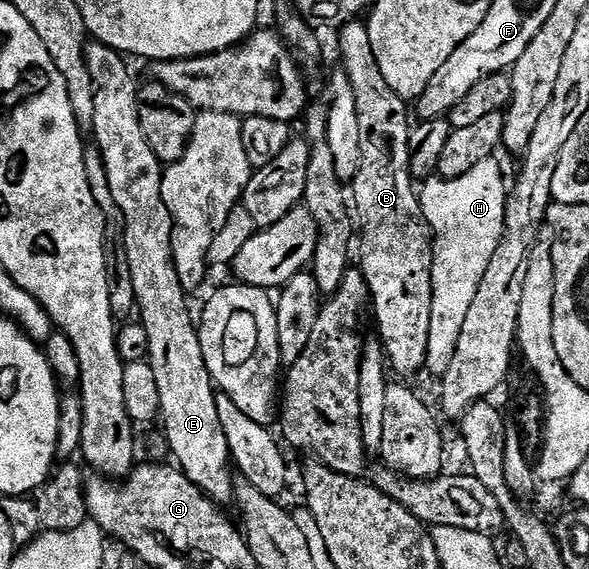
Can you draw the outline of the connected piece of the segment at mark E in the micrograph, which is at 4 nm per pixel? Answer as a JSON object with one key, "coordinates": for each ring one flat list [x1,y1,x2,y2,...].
{"coordinates":[[100,43,86,44,85,58,91,71,91,79,95,83,95,119,91,136,97,140,94,141,95,148,101,152,101,158,107,167,107,179,111,179,111,195,115,195,115,203,119,203,119,211,123,211,125,220,123,243,127,247,127,259,131,263,131,283,135,283,139,324,147,331,149,343,147,360,155,371,155,379,158,380,160,420,165,421,163,436,168,439,172,460,176,462,181,472,198,485,206,497,225,507,228,506,228,501,230,504,235,497,235,473,231,468,227,435,223,435,223,423,219,423,218,390,214,386,213,376,207,371,207,363,203,359,203,347,199,343,197,334,199,325,194,314,193,317,189,314,190,298,179,283,179,275,175,271,173,220,167,211,167,203,163,203,161,186,163,166,155,151,147,147,147,139,139,123,137,106,139,85,138,82,133,82,133,77,125,66,126,58,111,47]]}

